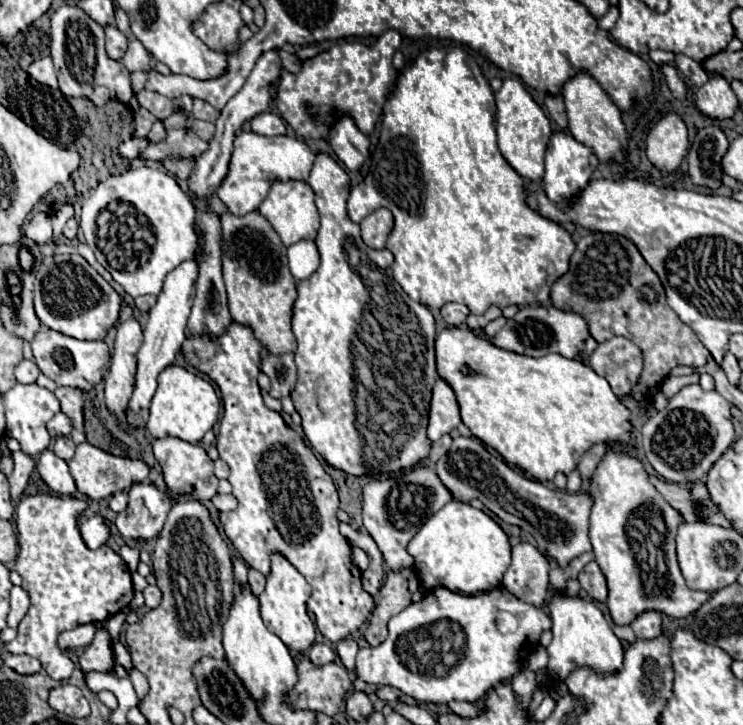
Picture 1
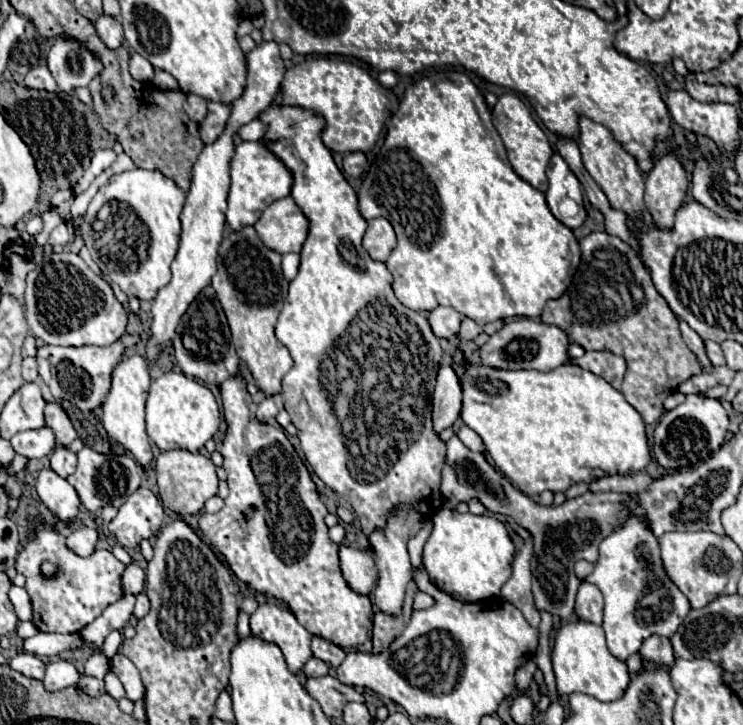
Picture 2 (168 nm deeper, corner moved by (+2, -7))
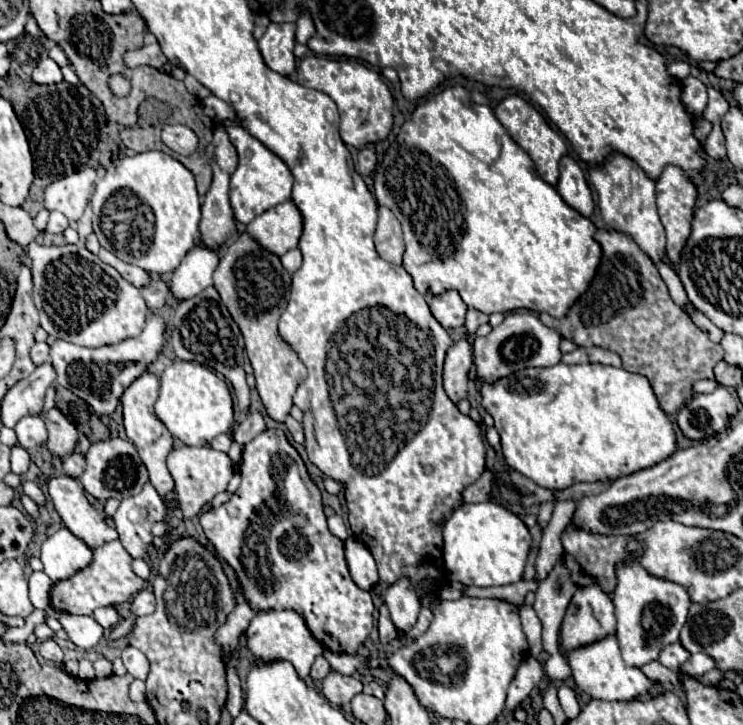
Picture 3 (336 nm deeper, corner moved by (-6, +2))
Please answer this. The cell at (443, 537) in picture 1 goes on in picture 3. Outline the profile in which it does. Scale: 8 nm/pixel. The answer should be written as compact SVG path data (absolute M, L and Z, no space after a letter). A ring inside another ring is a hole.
M496 502L464 504L444 526L444 564L452 580L466 586L504 586L522 578L532 536L526 524Z

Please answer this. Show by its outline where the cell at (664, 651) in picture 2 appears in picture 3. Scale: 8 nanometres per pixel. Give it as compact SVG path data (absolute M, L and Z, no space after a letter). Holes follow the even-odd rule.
M674 642L670 646L666 646L660 654L660 664L664 664L668 670L672 672L680 672L680 666L690 658L688 650L684 650L684 646L680 646L680 642Z

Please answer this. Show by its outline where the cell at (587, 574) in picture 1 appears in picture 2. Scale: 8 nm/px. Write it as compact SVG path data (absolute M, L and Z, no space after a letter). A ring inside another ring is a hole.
M582 581L580 589L578 589L578 597L576 597L576 607L574 607L576 615L582 621L600 625L602 623L602 607L604 607L604 601L602 601L600 589L594 583Z

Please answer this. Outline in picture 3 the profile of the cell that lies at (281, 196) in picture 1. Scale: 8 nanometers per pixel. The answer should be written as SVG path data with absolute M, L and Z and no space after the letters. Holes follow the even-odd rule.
M290 200L266 210L246 226L246 232L276 256L282 256L284 252L298 246L300 230L302 218L296 210L296 204Z

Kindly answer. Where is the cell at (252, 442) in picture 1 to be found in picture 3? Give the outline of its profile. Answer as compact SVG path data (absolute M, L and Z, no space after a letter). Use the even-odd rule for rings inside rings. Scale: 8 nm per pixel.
M280 428L264 430L244 446L240 476L240 488L220 508L204 512L200 524L216 554L234 568L246 602L254 612L296 610L304 618L310 634L322 646L338 654L358 652L374 626L372 594L358 588L350 578L344 558L344 542L330 534L326 526L320 490L308 478L300 454Z

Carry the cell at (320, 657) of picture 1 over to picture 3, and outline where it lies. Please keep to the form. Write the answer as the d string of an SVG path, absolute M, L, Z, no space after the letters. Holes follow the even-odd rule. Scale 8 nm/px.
M318 656L318 658L314 660L314 664L312 664L312 672L310 672L310 676L312 676L314 680L322 680L322 678L326 678L328 672L330 672L330 664L326 662L324 656Z

